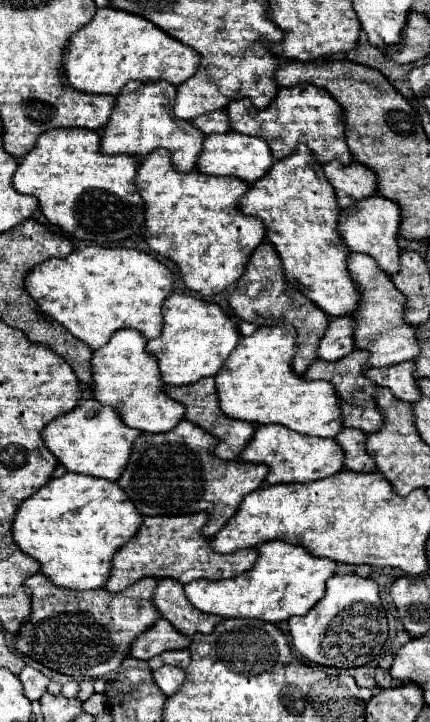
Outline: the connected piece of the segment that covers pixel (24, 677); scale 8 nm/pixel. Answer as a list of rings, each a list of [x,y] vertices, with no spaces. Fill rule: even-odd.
[[[26,665],[18,677],[24,685],[24,694],[31,702],[39,701],[40,697],[46,693],[46,687],[50,683],[50,679],[44,673],[32,669],[30,665]]]

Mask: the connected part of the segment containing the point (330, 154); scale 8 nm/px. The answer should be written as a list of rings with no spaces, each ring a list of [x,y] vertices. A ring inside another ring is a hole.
[[[296,85],[296,87],[280,87],[276,99],[266,109],[256,109],[248,97],[228,103],[228,115],[232,131],[264,137],[272,149],[276,159],[286,159],[296,153],[298,145],[304,143],[318,157],[322,165],[330,161],[340,161],[342,165],[350,165],[354,161],[348,145],[346,145],[346,121],[344,111],[336,103],[336,99],[322,87],[316,85]]]

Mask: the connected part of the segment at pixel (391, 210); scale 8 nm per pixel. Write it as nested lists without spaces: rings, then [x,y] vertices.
[[[374,195],[358,205],[344,209],[340,217],[340,233],[350,247],[350,251],[356,253],[366,253],[376,259],[382,271],[388,275],[394,275],[400,269],[400,245],[398,245],[398,233],[400,233],[400,205],[396,201],[390,201],[386,197]]]

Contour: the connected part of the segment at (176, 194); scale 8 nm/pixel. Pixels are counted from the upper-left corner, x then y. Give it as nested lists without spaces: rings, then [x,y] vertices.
[[[156,149],[142,159],[136,183],[140,195],[146,201],[146,241],[152,251],[170,257],[178,265],[186,287],[198,291],[200,295],[216,295],[240,279],[240,273],[244,273],[248,259],[266,237],[264,221],[258,221],[258,217],[252,215],[244,215],[238,209],[240,197],[244,197],[244,193],[250,189],[246,181],[242,181],[240,177],[204,175],[200,171],[180,173],[174,169],[172,155],[166,149]]]

